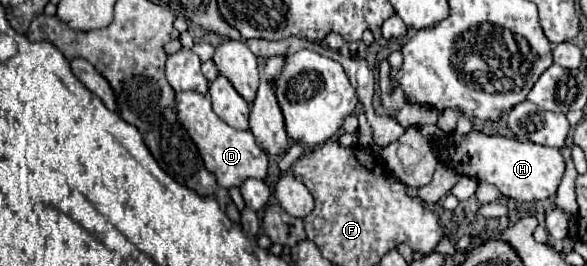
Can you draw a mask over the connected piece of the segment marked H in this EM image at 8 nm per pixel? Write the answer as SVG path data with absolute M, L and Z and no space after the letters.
M469 131L469 135L449 133L443 139L435 139L431 145L439 161L447 163L457 175L467 175L477 183L491 183L505 199L511 199L517 205L545 201L555 195L565 171L565 161L559 149L503 135L487 135L483 131Z

